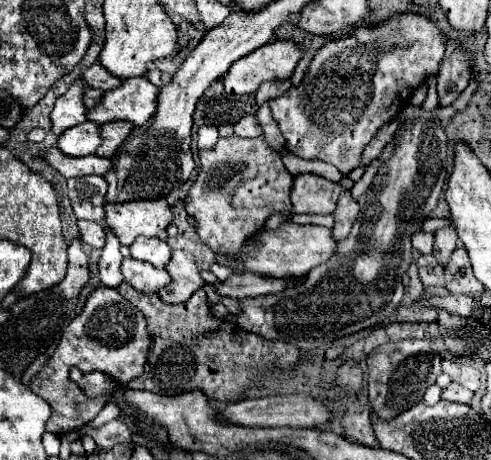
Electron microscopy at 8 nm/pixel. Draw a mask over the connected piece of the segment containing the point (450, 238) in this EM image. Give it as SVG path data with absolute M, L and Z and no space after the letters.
M444 226L434 232L434 256L436 260L446 266L450 260L450 254L458 246L458 232L454 226Z

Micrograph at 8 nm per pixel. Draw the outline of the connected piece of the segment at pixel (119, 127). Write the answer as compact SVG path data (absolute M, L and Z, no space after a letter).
M108 122L102 126L102 144L96 150L98 156L108 156L112 158L114 152L120 148L120 144L128 138L128 134L132 132L134 124L132 122Z

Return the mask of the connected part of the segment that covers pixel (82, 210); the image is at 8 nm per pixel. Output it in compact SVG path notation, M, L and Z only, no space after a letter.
M102 176L68 178L68 198L78 220L104 221L108 184Z

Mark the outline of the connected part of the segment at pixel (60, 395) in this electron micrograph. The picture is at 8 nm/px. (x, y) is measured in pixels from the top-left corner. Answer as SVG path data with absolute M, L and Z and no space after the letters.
M106 286L96 288L88 296L82 314L78 314L64 330L56 352L50 356L46 366L32 378L30 384L32 392L44 398L52 408L52 416L46 422L46 432L64 434L82 428L106 404L106 402L86 402L88 398L80 392L80 388L74 388L72 382L66 378L68 368L76 366L82 372L100 370L114 376L120 384L128 384L130 380L138 378L144 372L150 344L152 338L148 334L148 322L144 314L136 306L132 306L124 296L120 296L116 288Z

